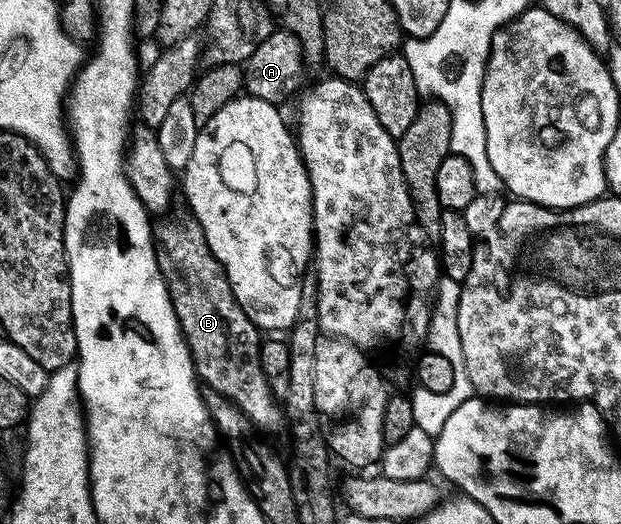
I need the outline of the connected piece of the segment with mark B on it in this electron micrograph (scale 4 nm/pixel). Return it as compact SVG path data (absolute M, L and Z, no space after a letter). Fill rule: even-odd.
M186 206L177 207L174 208L175 215L168 214L163 217L168 217L168 219L154 224L155 256L157 265L161 269L161 277L165 281L165 289L169 293L169 301L173 305L173 313L177 313L177 321L183 331L183 340L187 342L191 358L195 360L196 376L206 386L208 383L212 392L222 395L224 399L235 404L241 414L247 416L256 428L263 427L267 423L267 418L274 413L277 400L272 395L269 385L265 381L265 373L261 369L260 328L255 326L255 322L248 317L245 309L241 309L241 305L229 285L225 269L217 261L217 257L213 257L213 253L209 249L209 241L205 241L205 233L201 229L197 217L192 215Z

